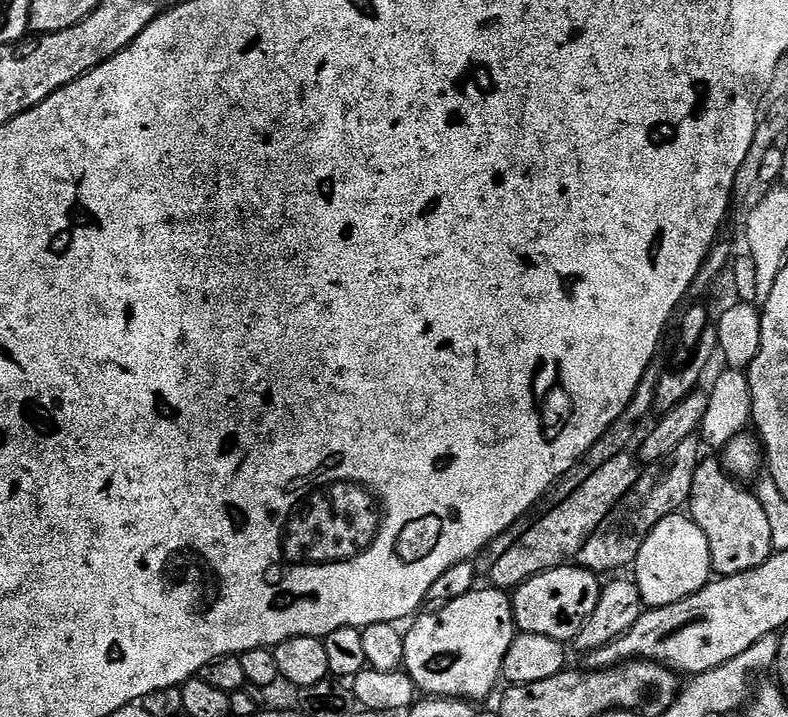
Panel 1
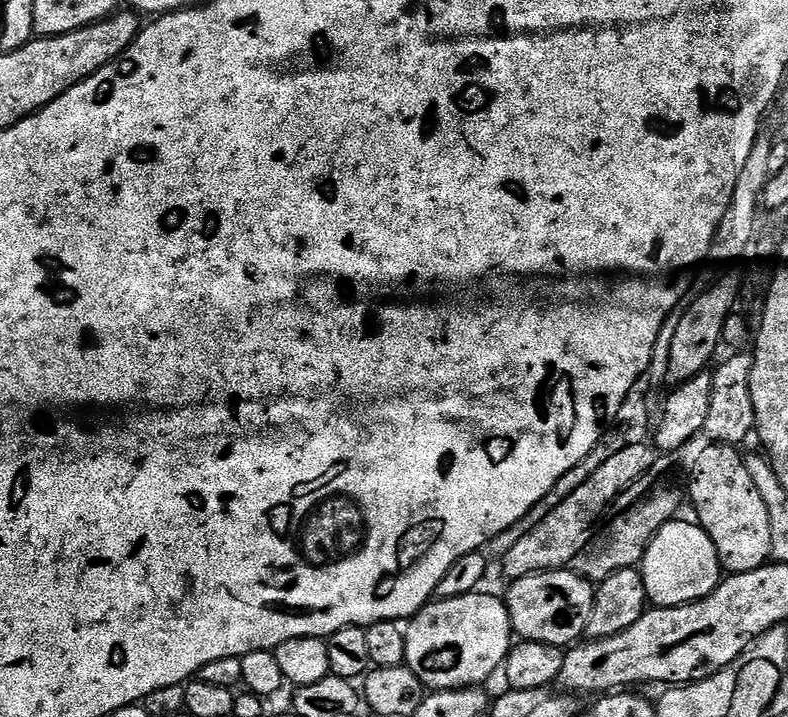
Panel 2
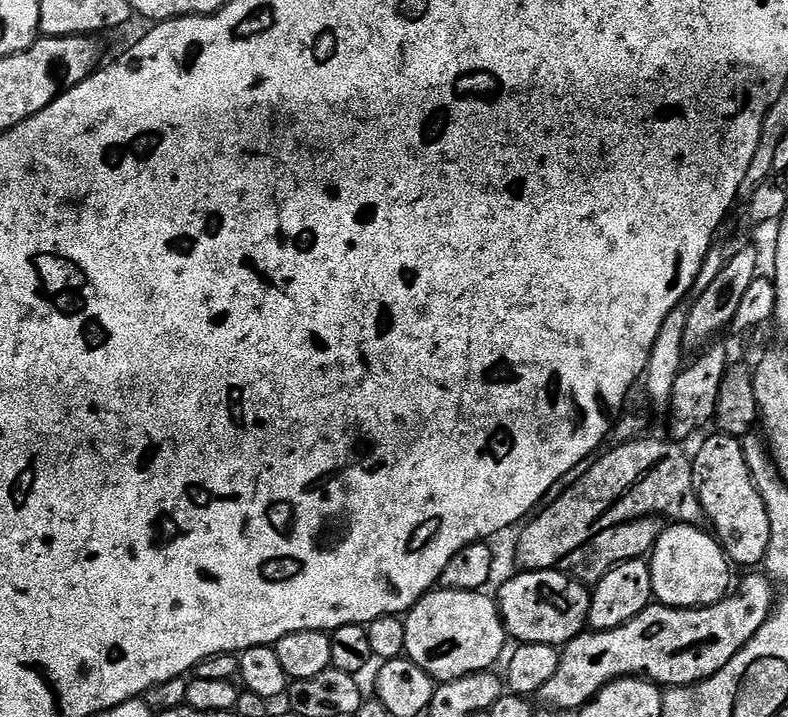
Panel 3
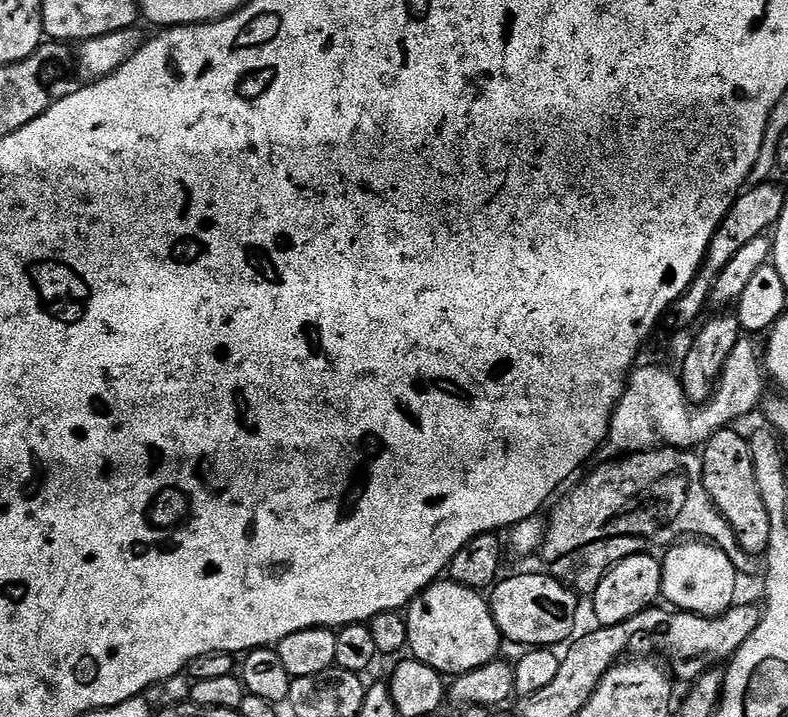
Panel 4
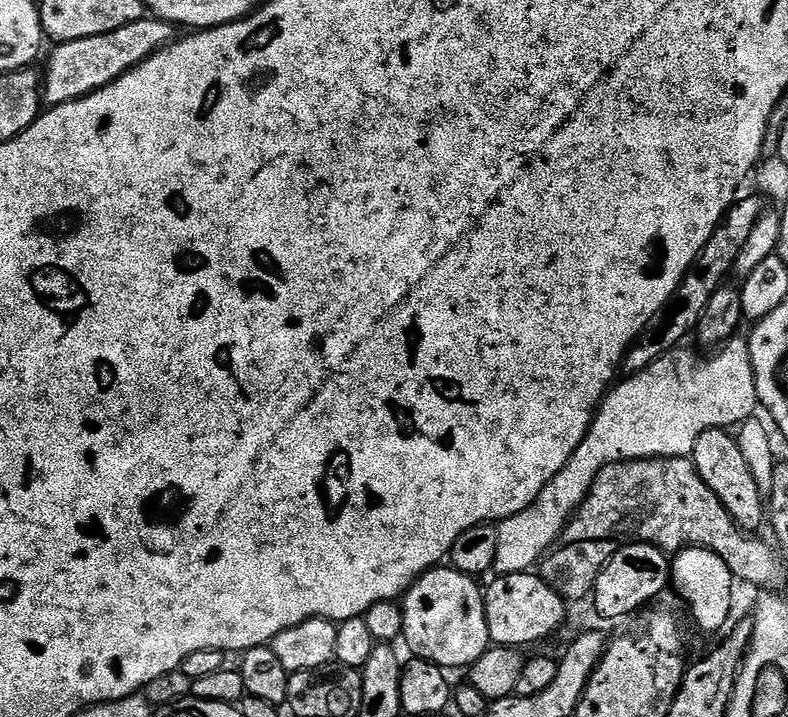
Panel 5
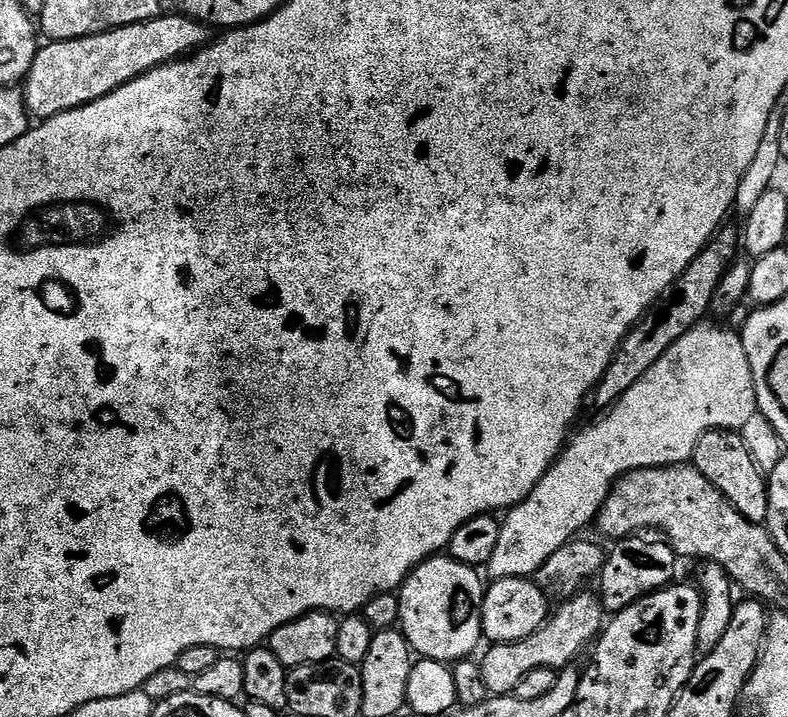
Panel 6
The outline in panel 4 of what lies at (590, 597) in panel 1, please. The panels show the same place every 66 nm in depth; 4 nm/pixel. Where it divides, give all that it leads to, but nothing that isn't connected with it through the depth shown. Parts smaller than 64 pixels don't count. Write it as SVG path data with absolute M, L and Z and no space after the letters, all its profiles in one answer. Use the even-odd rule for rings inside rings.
M520 572L517 576L508 576L502 580L491 589L490 607L501 637L507 643L509 640L512 644L524 644L520 646L525 649L552 648L573 639L577 631L578 596L565 581L556 580L550 574L544 573L543 576L540 572Z

